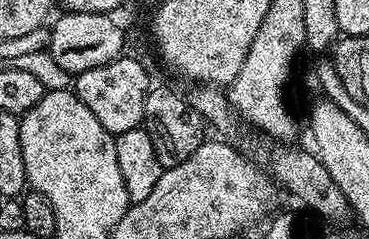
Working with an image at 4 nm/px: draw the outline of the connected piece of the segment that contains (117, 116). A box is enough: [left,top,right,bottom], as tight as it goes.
[73,54,153,136]

